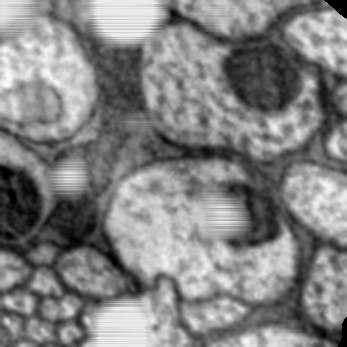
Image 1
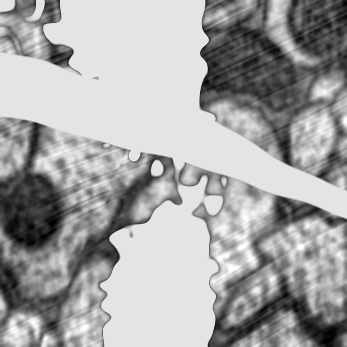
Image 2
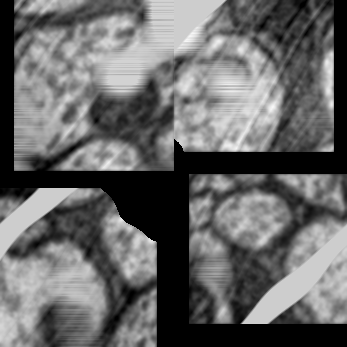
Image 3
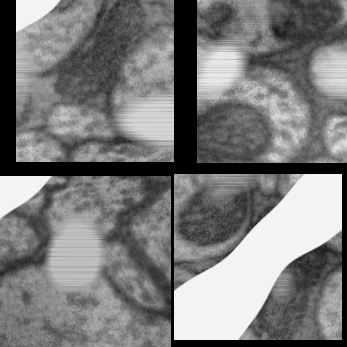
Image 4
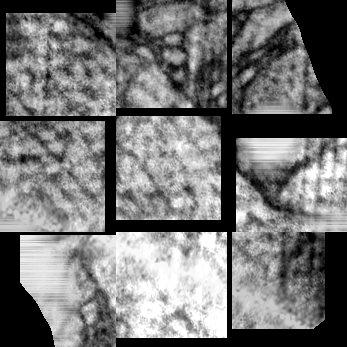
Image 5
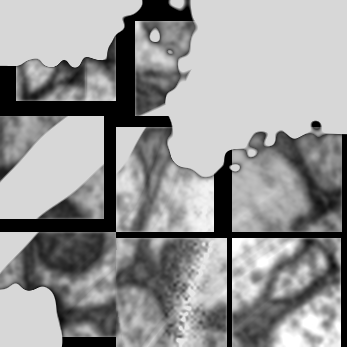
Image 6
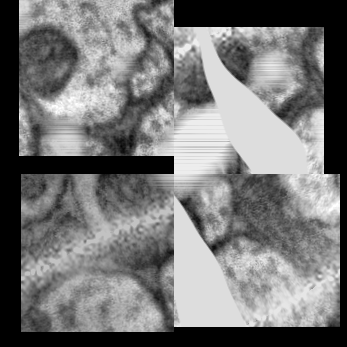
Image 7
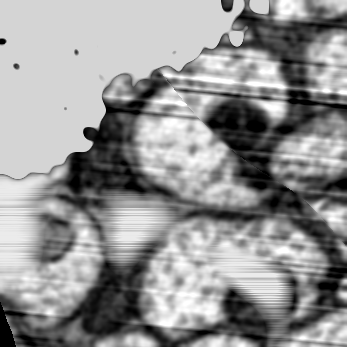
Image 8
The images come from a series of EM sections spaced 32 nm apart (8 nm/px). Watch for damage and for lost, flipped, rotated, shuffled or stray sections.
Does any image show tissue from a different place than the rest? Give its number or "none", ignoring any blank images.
5

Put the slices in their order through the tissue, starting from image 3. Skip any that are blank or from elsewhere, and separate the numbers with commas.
3, 2, 8, 6, 1, 7, 4

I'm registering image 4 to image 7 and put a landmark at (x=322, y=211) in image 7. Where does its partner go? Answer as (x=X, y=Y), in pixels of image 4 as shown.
(x=91, y=12)

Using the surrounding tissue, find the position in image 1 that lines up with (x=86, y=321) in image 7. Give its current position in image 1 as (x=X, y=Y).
(x=158, y=208)

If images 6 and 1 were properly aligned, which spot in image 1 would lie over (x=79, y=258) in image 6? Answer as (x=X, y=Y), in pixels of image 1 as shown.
(x=273, y=96)

